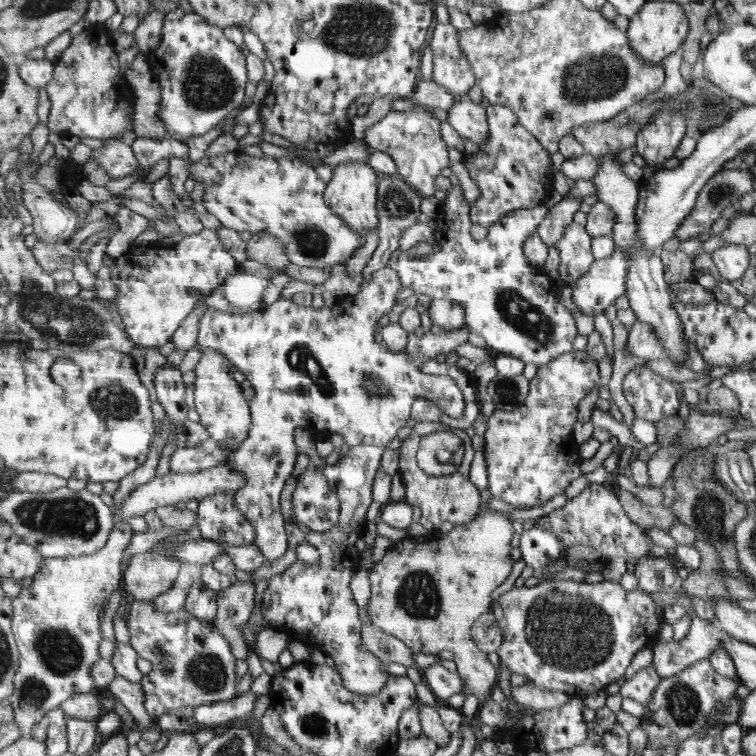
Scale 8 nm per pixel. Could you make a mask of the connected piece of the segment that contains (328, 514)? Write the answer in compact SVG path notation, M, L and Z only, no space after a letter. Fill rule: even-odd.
M313 466L299 475L294 492L292 506L298 523L305 525L314 533L327 533L340 522L341 499L333 486L329 485L327 476L314 469Z

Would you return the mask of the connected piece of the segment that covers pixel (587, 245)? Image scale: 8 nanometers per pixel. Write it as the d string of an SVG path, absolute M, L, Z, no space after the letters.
M572 222L565 229L565 235L556 244L560 256L558 268L563 283L573 285L596 261L592 251L593 237L585 225Z

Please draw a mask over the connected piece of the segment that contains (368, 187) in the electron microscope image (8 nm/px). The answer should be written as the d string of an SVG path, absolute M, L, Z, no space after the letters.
M353 161L335 166L334 175L329 181L325 194L326 203L332 207L345 222L349 223L355 231L365 236L373 228L378 228L379 215L379 190L380 175L368 163Z

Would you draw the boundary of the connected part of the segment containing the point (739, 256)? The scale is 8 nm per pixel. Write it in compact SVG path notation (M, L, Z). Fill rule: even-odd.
M727 244L711 254L722 278L728 282L741 280L747 274L751 266L749 256L747 246L743 244Z

